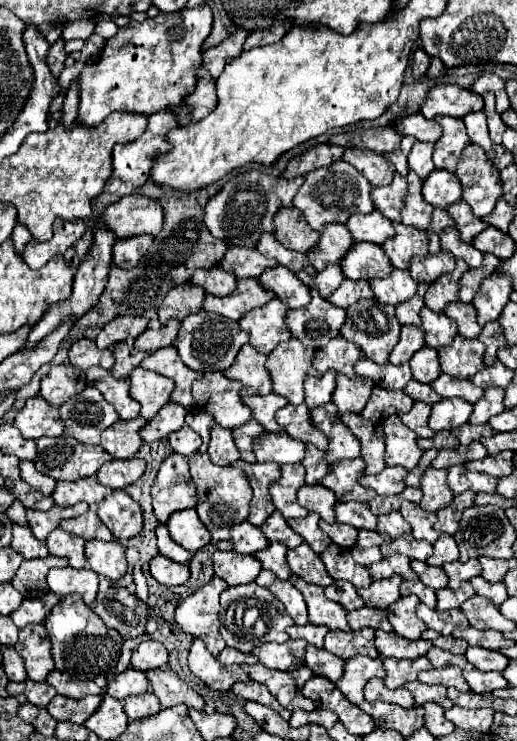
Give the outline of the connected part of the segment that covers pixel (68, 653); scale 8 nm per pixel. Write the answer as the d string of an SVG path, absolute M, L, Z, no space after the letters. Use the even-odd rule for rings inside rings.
M68 594L60 598L54 610L46 616L44 626L52 642L54 666L60 672L74 676L76 680L96 680L98 676L104 676L116 668L124 640L118 636L118 632L112 632L106 628L106 624L102 624L102 620L82 602L82 596Z

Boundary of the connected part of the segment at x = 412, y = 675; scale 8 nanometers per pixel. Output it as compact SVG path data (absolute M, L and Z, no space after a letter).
M426 656L414 658L414 660L394 660L394 658L384 658L384 668L386 668L386 678L384 684L388 688L398 688L404 686L406 682L416 680L418 672L430 670L430 662Z

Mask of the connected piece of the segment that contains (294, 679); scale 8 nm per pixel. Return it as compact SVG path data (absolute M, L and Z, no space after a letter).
M260 662L254 666L242 666L250 680L264 684L276 698L278 702L288 708L288 710L314 710L314 702L302 694L302 684L310 680L314 674L310 672L308 666L300 666L294 672L280 672L280 670L270 670L262 666Z

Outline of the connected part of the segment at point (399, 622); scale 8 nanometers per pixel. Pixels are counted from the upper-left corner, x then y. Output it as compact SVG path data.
M406 596L390 604L390 608L386 610L388 620L398 636L404 636L408 640L418 640L420 634L426 630L426 624L422 624L422 620L418 620L416 616L418 602L420 600L416 596Z

